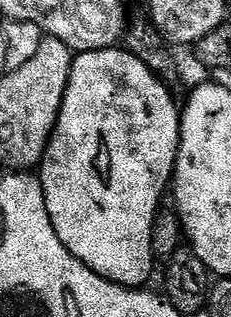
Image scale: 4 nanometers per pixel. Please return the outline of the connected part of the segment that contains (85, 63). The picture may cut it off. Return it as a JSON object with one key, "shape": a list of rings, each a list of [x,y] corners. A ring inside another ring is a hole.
{"shape":[[[110,48],[107,50],[87,50],[78,53],[73,60],[73,67],[71,68],[71,76],[69,77],[69,83],[67,84],[67,92],[63,96],[63,104],[61,105],[61,111],[57,117],[57,127],[53,130],[53,138],[49,142],[49,146],[45,149],[45,158],[41,161],[39,167],[39,177],[41,179],[41,187],[45,193],[45,199],[47,200],[47,212],[51,216],[51,224],[55,228],[55,232],[59,236],[59,240],[67,248],[67,252],[71,252],[71,256],[75,256],[81,261],[84,266],[91,268],[91,272],[95,272],[99,276],[103,276],[109,282],[114,282],[120,286],[127,286],[130,288],[141,288],[146,285],[145,281],[153,274],[153,266],[155,266],[155,259],[153,257],[152,250],[152,226],[153,222],[156,220],[159,211],[162,209],[161,197],[166,197],[167,187],[170,185],[173,172],[175,169],[175,159],[177,157],[177,146],[175,143],[179,138],[179,110],[173,107],[173,102],[169,99],[170,87],[166,83],[162,82],[160,78],[157,77],[153,71],[147,68],[147,64],[143,64],[143,60],[139,60],[135,55],[129,53],[128,50],[124,48]]]}

